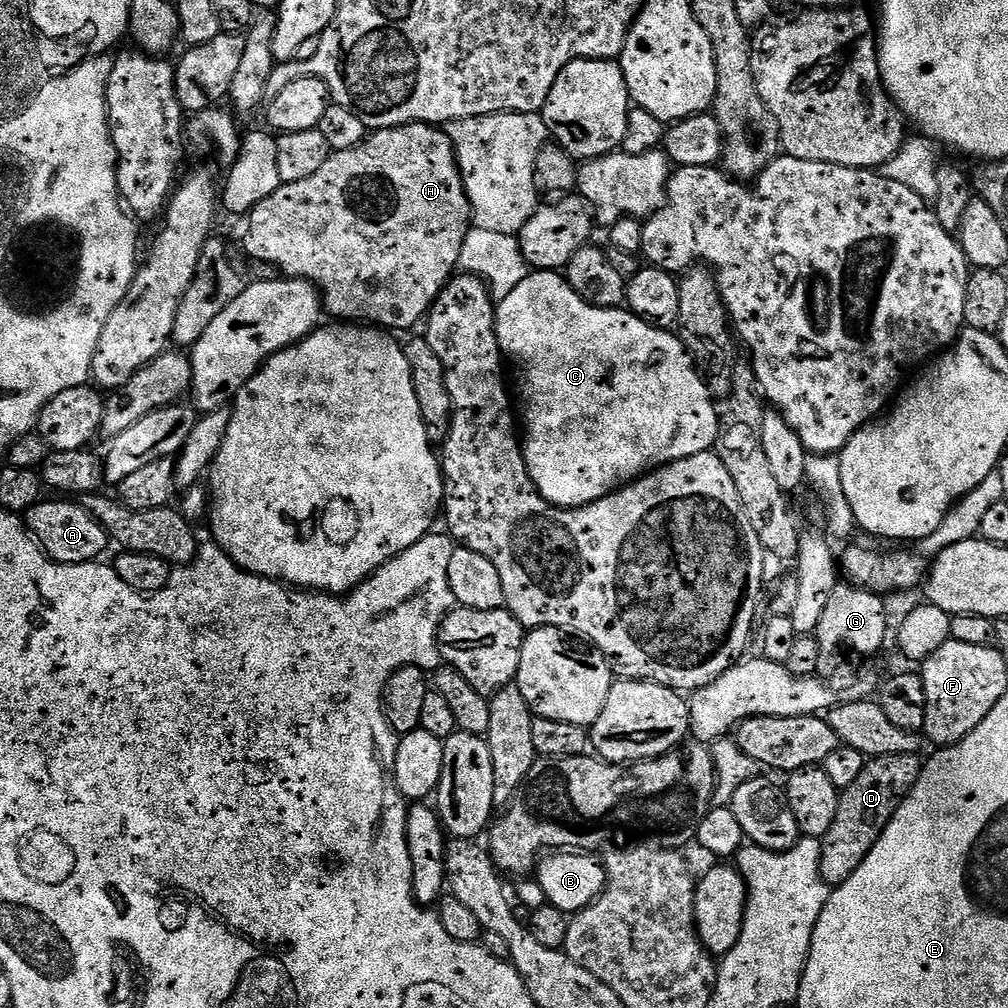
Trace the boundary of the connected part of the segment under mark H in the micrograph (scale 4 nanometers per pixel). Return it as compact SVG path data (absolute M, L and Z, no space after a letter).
M403 124L397 128L381 128L373 131L371 134L365 135L363 142L358 146L354 146L350 150L342 150L341 152L332 152L326 158L326 162L322 162L322 167L310 174L310 178L302 178L302 182L290 182L289 184L281 184L278 190L274 190L274 194L270 194L270 198L266 198L262 202L258 202L258 206L254 211L248 213L246 217L248 223L248 233L244 236L244 248L256 260L261 260L264 264L273 264L277 268L277 273L283 274L285 277L293 280L309 280L320 294L322 308L325 313L328 312L333 321L336 322L359 322L365 326L375 326L381 330L396 330L392 328L412 328L416 323L423 321L431 310L432 304L438 298L438 294L448 285L454 273L457 271L460 255L462 254L462 244L466 241L469 229L473 227L472 208L467 198L467 190L464 188L463 178L460 176L459 162L456 161L455 148L450 142L450 138L444 130L431 124Z

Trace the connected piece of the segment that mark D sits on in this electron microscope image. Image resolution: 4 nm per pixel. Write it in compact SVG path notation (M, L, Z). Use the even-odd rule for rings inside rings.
M916 754L873 756L865 763L858 779L842 789L834 826L830 826L828 833L820 840L820 873L829 886L846 882L846 878L850 878L850 874L862 866L866 854L870 854L892 821L896 807L915 786L922 767L920 758Z

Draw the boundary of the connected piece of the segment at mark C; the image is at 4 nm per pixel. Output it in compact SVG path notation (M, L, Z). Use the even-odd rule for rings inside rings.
M533 271L524 281L518 283L510 294L498 300L496 337L500 343L501 353L511 363L513 360L517 370L520 371L518 412L522 417L522 447L528 473L534 486L542 494L542 498L546 498L556 508L581 508L590 502L598 502L602 497L609 496L612 492L623 488L625 484L631 484L633 480L648 475L657 466L673 464L675 460L713 451L716 441L720 439L722 416L718 408L716 412L717 401L713 397L707 379L702 375L691 352L684 345L683 339L675 331L656 328L651 322L643 320L641 316L636 315L627 307L599 308L586 302L568 285L567 279L559 271Z

